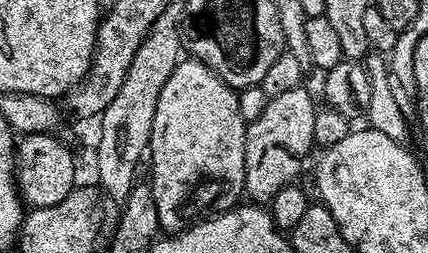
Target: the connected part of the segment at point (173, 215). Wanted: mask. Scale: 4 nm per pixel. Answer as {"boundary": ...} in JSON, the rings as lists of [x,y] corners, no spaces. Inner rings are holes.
{"boundary":[[[180,58],[177,69],[169,73],[169,81],[165,81],[165,89],[161,89],[161,98],[157,100],[149,148],[149,182],[157,201],[159,225],[164,232],[179,233],[193,223],[230,211],[244,198],[246,132],[247,124],[241,117],[236,88],[221,81],[221,77],[217,77],[217,73],[213,73],[213,69],[206,67],[201,60]]]}

